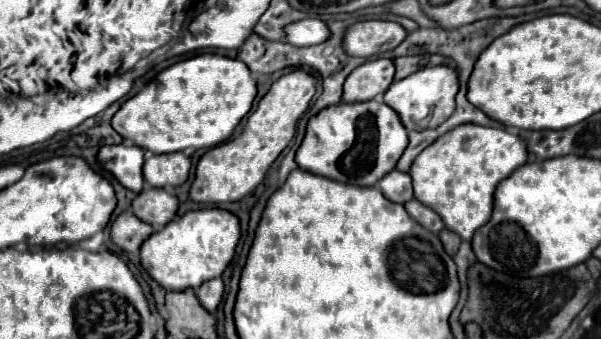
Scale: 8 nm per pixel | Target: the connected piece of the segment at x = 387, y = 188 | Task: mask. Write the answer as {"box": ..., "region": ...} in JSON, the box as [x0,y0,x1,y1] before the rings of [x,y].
{"box":[379,170,413,204],"region":[[[391,170],[381,182],[379,182],[381,192],[385,194],[387,200],[405,204],[413,198],[413,186],[411,186],[411,176],[403,174],[399,170]]]}

